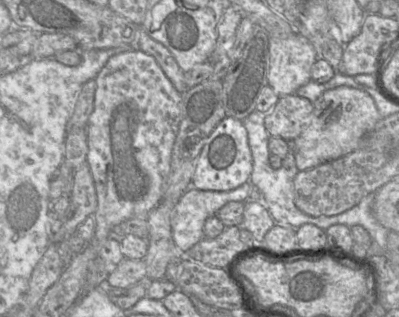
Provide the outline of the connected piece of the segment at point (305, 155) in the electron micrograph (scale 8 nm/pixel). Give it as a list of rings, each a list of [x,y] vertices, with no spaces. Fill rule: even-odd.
[[[346,86],[325,91],[313,102],[309,124],[293,141],[298,170],[308,170],[351,153],[380,119],[377,106],[368,93]]]

